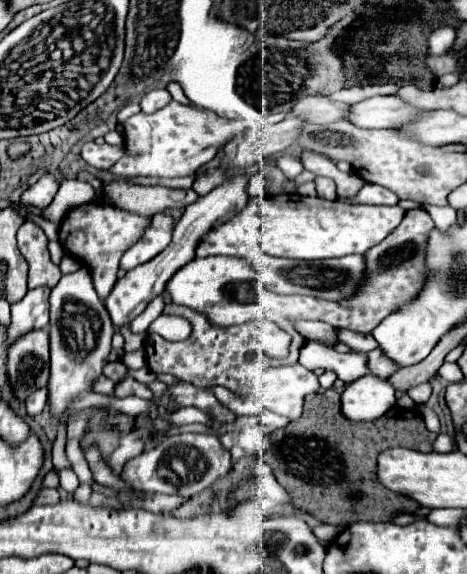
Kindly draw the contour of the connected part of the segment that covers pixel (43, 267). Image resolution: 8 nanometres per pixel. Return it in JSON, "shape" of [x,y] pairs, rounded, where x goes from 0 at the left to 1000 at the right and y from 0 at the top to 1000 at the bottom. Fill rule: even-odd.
{"shape":[[[51,387],[39,401],[39,436],[56,449],[64,470],[60,470],[60,502],[81,498],[120,498],[133,474],[128,467],[107,453],[103,439],[103,415],[94,401],[69,387]]]}

